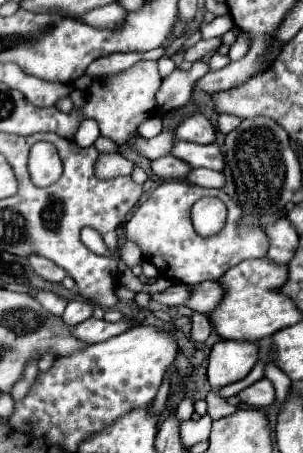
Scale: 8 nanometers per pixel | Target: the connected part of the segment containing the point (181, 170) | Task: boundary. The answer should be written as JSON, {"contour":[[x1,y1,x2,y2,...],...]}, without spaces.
{"contour":[[163,155,151,161,151,171,159,179,185,179,191,167,187,167,183,161,175,159,173,155]]}

